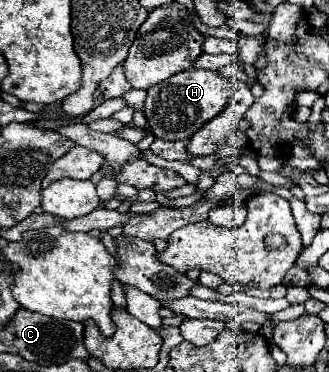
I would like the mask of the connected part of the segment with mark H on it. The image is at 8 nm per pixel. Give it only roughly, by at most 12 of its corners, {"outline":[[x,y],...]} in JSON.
{"outline":[[188,68],[152,86],[154,138],[190,140],[232,96],[230,78]]}

